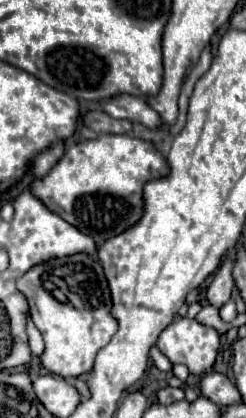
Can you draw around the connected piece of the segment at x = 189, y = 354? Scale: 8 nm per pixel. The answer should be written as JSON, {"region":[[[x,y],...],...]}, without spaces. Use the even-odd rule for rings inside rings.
{"region":[[[184,317],[170,323],[160,333],[156,347],[170,359],[170,363],[182,363],[192,375],[202,377],[216,363],[220,333],[214,327],[206,327],[196,319]]]}

